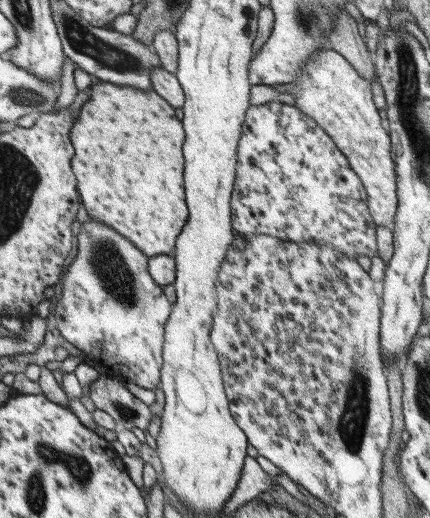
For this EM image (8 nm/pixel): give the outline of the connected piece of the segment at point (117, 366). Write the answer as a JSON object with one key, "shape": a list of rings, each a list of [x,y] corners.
{"shape":[[[88,218],[78,224],[78,255],[74,262],[66,268],[60,283],[60,298],[54,304],[52,316],[56,320],[58,334],[70,342],[76,350],[86,356],[87,364],[99,367],[102,373],[108,374],[114,380],[123,384],[132,382],[142,388],[153,390],[160,383],[161,366],[164,362],[161,356],[165,344],[165,324],[172,312],[172,302],[164,298],[160,286],[152,282],[149,272],[146,272],[145,253],[128,242],[124,236],[114,232],[110,226]]]}

